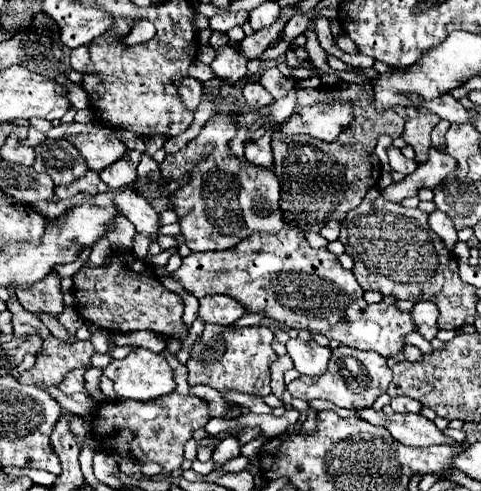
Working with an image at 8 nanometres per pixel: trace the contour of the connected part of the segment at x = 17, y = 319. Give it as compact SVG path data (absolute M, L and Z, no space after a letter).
M11 285L8 290L13 295L13 298L7 303L7 309L14 313L12 317L12 325L14 325L14 337L20 339L28 333L38 333L42 339L46 339L50 335L50 331L46 329L46 325L32 313L28 313L22 303L20 303L16 297L15 289Z

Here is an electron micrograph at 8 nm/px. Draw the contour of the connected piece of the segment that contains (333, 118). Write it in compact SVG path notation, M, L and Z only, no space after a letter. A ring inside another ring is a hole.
M348 103L312 105L300 109L298 113L298 117L290 117L286 123L282 123L282 133L306 133L314 139L334 141L342 127L352 123L352 107Z

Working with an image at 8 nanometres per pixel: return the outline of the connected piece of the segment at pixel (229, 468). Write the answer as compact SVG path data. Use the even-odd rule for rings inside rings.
M234 457L230 459L228 463L222 465L226 473L238 473L238 471L244 471L244 469L250 469L250 461L246 457Z

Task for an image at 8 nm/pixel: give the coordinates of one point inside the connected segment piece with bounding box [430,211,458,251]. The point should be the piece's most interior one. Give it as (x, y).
(440, 222)

